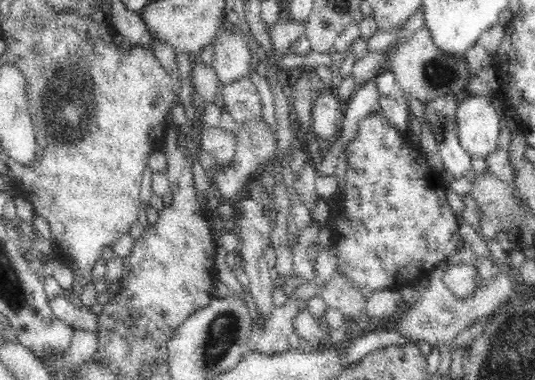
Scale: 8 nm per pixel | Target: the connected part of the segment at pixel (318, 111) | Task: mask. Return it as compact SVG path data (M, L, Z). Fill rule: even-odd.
M320 90L320 94L312 102L313 138L320 137L320 142L334 141L339 135L337 119L339 110L344 109L344 103L332 90Z

